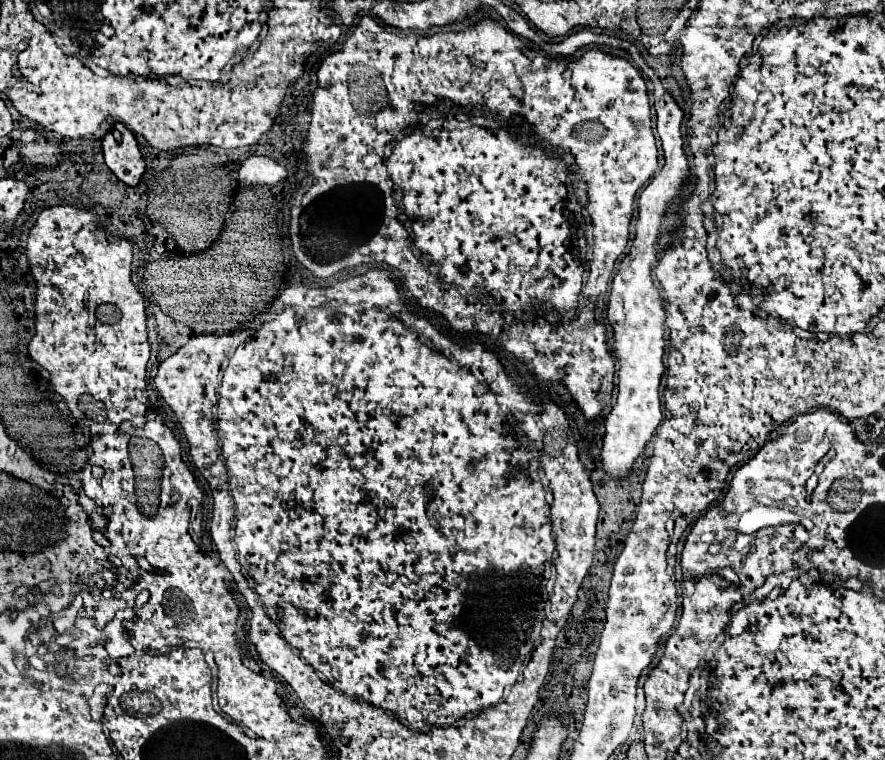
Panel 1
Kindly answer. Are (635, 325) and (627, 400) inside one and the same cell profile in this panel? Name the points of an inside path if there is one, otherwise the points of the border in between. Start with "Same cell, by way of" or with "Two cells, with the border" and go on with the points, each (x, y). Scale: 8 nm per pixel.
Same cell, by way of (634, 400)

